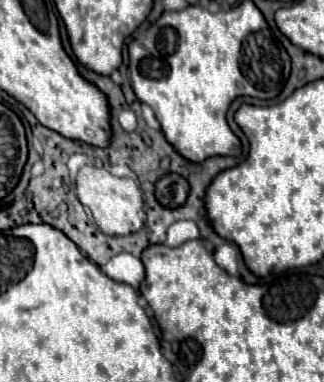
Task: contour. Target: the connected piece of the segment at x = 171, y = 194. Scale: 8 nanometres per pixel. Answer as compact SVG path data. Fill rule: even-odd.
M164 174L156 186L156 200L160 206L168 206L168 208L178 208L178 206L184 206L186 204L186 198L190 194L190 184L184 176L180 174Z

